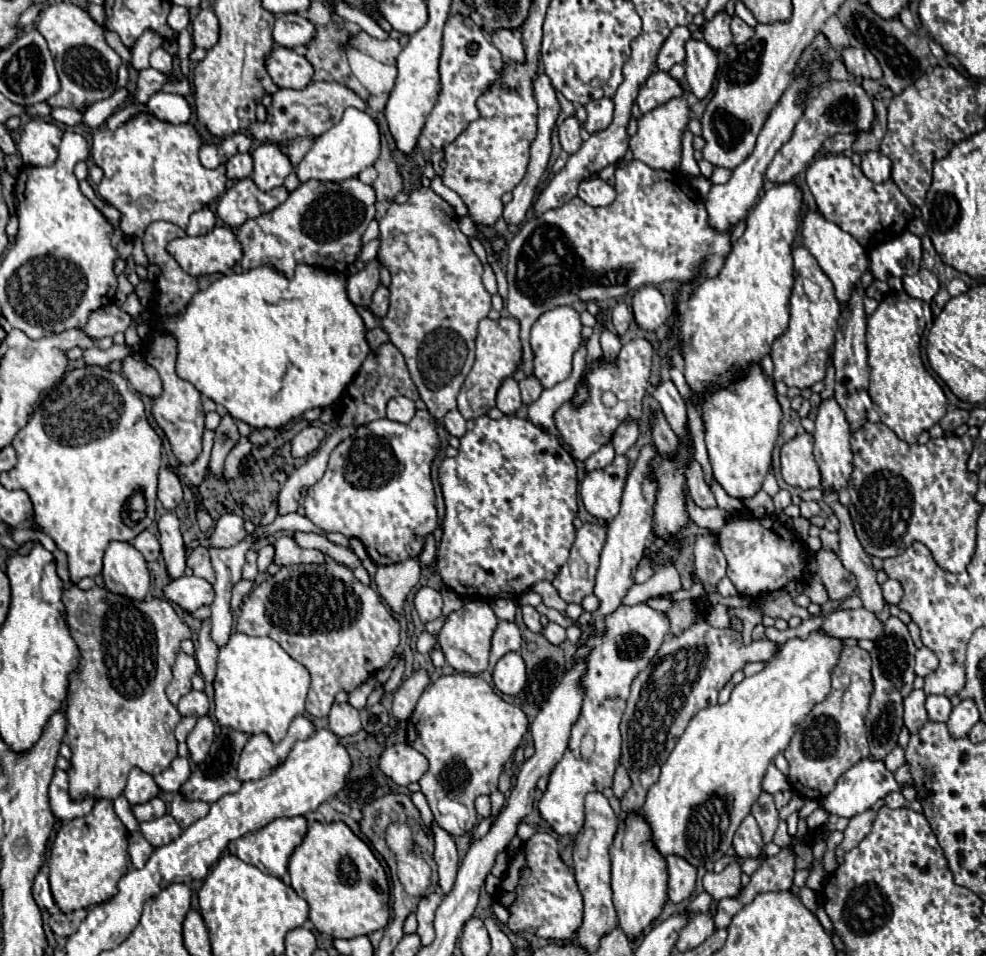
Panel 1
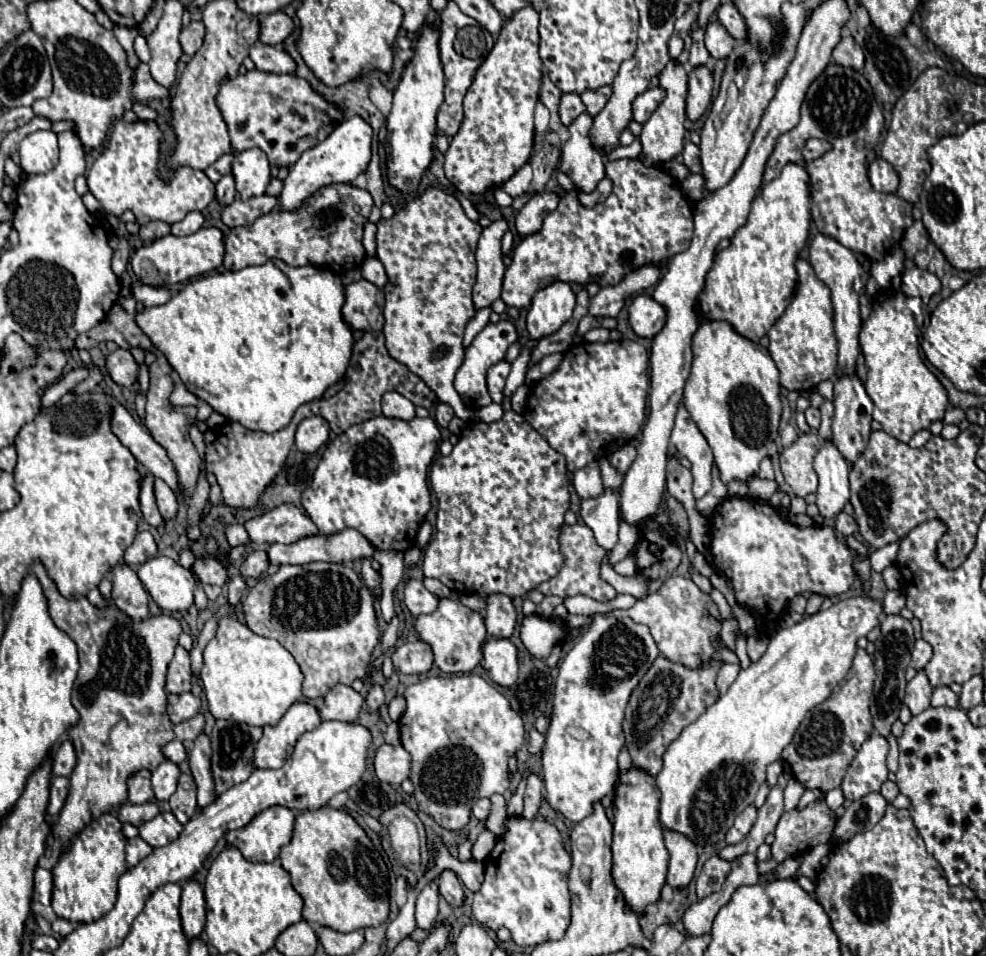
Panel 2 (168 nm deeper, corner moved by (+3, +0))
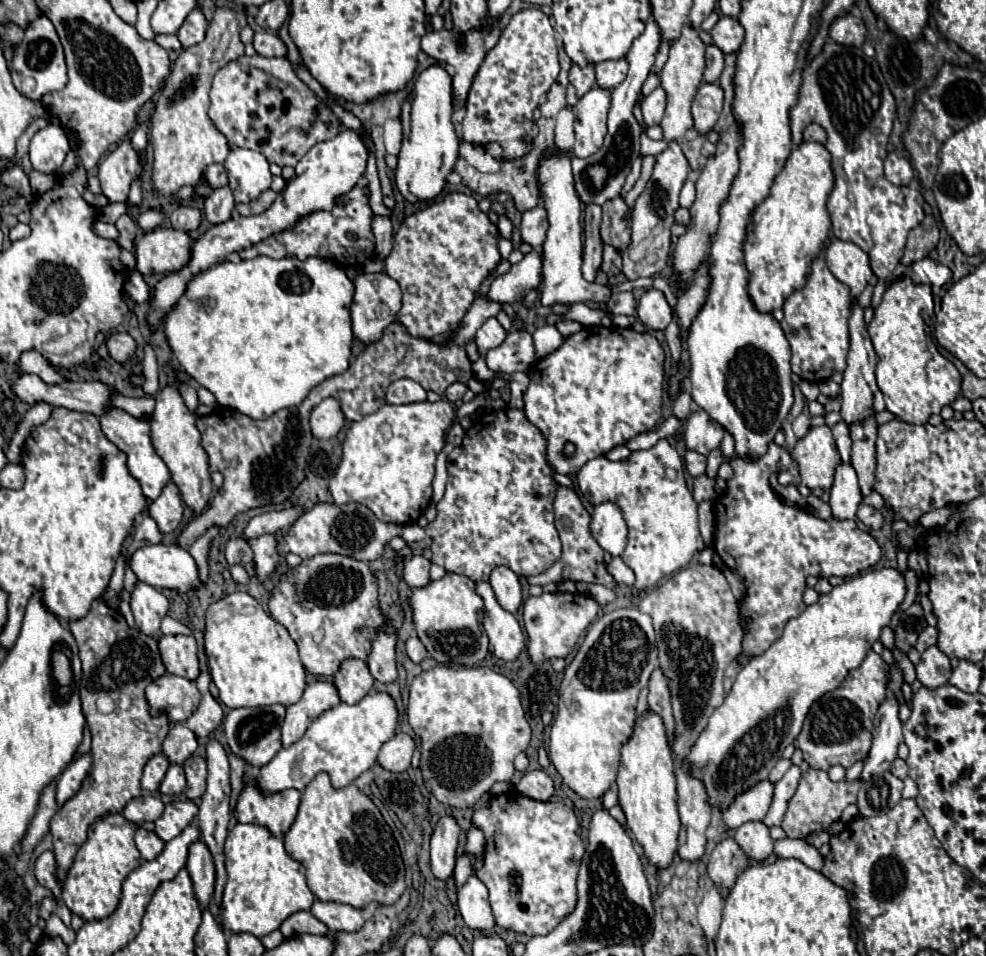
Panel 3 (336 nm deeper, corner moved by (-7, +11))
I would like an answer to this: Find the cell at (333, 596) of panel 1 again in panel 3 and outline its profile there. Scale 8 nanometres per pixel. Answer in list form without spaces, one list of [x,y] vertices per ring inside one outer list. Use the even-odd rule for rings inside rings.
[[[332,553],[316,555],[302,561],[300,567],[290,569],[288,575],[280,579],[280,585],[272,593],[268,607],[272,617],[288,629],[290,637],[298,645],[304,667],[316,677],[332,677],[346,657],[366,661],[370,651],[370,639],[376,627],[382,625],[382,613],[378,609],[378,583],[368,565],[364,561]]]

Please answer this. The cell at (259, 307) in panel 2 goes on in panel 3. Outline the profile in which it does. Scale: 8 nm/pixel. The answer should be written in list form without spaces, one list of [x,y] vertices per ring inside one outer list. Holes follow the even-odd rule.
[[[256,257],[250,261],[240,261],[240,263],[232,263],[232,261],[224,261],[218,265],[212,265],[208,271],[202,271],[200,275],[196,275],[190,283],[186,293],[182,295],[182,299],[178,301],[178,305],[174,307],[174,311],[164,319],[164,333],[168,337],[170,349],[176,355],[180,367],[202,387],[206,387],[208,391],[212,391],[212,395],[216,397],[216,401],[222,407],[230,407],[240,411],[242,415],[248,415],[250,419],[266,419],[270,415],[274,415],[280,409],[286,407],[294,407],[300,405],[306,395],[320,385],[324,379],[340,375],[348,369],[348,359],[350,359],[350,347],[354,341],[352,335],[352,319],[350,319],[350,303],[352,303],[352,293],[354,293],[354,285],[352,281],[346,277],[344,269],[340,269],[338,265],[334,265],[332,261],[320,259],[320,257],[310,257],[306,261],[298,261],[294,257],[284,257],[284,259],[270,259],[270,257]]]

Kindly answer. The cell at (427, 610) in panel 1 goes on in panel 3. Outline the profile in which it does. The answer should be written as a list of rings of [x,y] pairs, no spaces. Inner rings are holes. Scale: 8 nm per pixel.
[[[408,555],[404,559],[404,581],[410,587],[422,587],[430,583],[430,561],[424,559],[422,555]]]

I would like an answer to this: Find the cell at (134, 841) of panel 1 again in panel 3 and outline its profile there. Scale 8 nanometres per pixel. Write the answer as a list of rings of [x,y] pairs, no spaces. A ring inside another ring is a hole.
[[[138,827],[136,829],[136,847],[138,847],[142,859],[152,861],[152,859],[156,859],[162,853],[164,841],[154,831],[146,831],[146,829]]]

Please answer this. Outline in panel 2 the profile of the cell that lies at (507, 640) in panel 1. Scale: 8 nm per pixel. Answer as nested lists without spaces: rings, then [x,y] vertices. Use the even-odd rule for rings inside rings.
[[[492,594],[486,598],[486,630],[488,638],[510,638],[516,626],[516,610],[508,596]]]

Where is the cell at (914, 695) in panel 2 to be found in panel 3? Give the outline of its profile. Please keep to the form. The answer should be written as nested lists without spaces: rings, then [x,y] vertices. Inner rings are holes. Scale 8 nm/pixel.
[[[936,645],[928,647],[922,653],[920,663],[916,665],[916,675],[922,685],[928,689],[936,689],[940,685],[946,685],[950,679],[952,667],[950,667],[950,657],[944,655]]]

